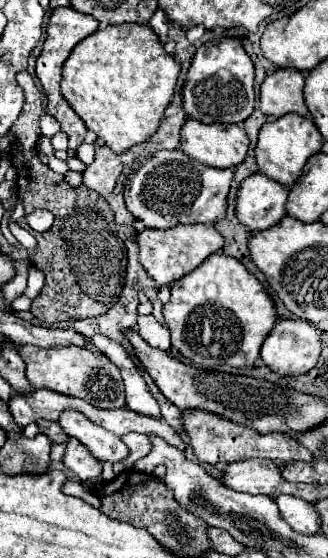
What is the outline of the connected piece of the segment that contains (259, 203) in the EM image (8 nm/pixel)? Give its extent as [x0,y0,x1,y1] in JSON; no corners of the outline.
[236,172,288,232]

